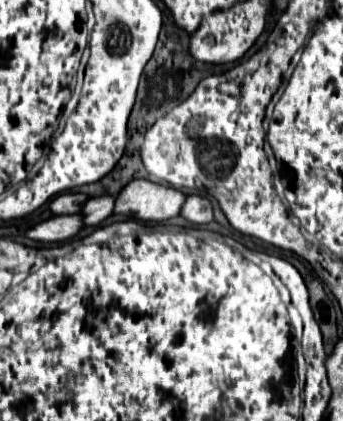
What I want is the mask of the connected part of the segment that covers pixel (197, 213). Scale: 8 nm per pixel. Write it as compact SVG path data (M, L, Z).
M191 195L191 197L187 197L187 201L181 209L181 217L185 217L191 223L197 223L197 225L211 223L213 221L213 205L207 197Z

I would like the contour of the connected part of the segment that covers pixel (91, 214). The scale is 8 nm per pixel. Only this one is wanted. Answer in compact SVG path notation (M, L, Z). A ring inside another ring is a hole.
M111 195L91 197L81 211L81 215L85 217L85 225L99 225L113 213L113 207L115 207L115 197Z

